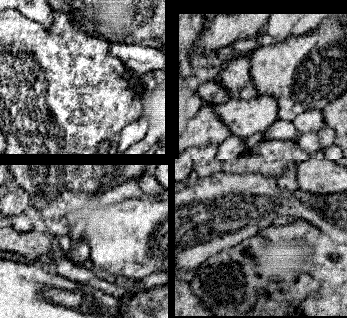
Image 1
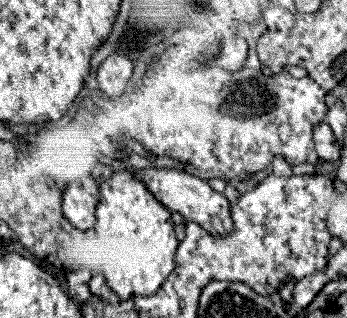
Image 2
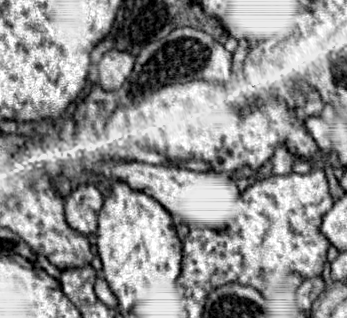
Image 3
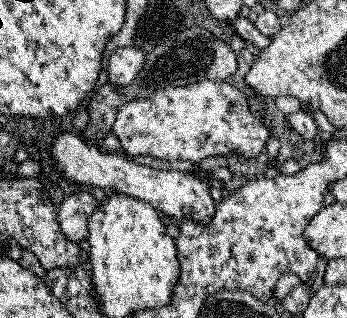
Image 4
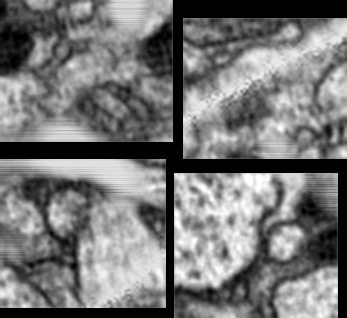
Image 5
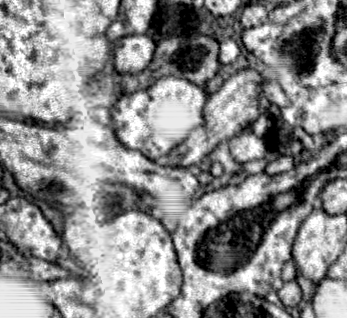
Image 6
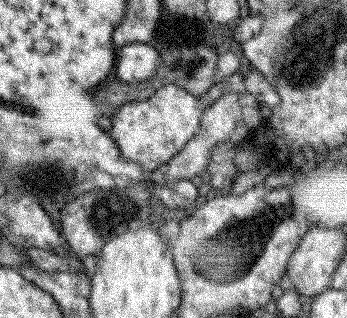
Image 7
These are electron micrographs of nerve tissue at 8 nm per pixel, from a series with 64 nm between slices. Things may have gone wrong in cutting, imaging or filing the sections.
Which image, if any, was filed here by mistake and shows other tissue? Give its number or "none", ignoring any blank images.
1

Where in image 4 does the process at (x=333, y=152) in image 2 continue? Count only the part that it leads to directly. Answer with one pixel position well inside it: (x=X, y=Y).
(x=303, y=123)

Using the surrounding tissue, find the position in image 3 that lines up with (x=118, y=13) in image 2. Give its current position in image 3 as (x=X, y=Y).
(x=116, y=12)

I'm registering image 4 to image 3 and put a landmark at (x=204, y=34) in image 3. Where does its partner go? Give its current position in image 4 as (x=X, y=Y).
(x=212, y=31)

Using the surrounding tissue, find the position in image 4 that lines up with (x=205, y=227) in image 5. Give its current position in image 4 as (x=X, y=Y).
(x=48, y=50)

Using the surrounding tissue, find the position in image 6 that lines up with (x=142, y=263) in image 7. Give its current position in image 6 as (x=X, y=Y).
(x=141, y=253)

